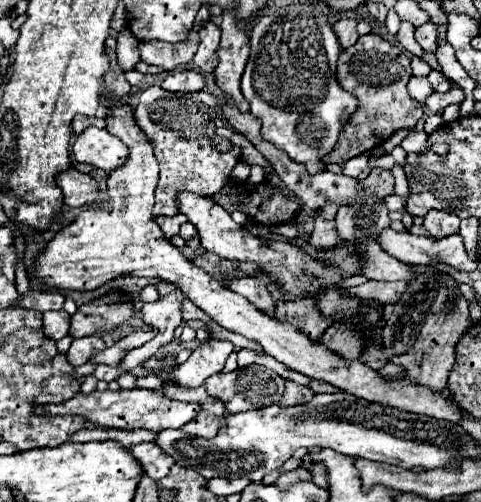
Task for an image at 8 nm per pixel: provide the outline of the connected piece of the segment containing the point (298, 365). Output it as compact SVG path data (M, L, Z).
M109 103L107 105L107 131L119 137L127 149L127 161L113 169L107 177L107 193L101 199L101 205L85 209L73 223L63 227L53 241L49 241L43 255L35 261L35 277L57 289L97 289L107 281L119 277L155 277L167 283L173 283L189 301L193 301L201 311L205 311L217 325L227 331L239 333L251 341L257 341L263 351L283 365L299 371L311 379L321 379L357 395L365 401L373 401L379 405L397 407L409 413L419 413L443 421L459 423L463 413L457 405L445 399L445 393L433 391L429 387L405 381L405 379L385 379L379 371L371 369L363 361L347 361L341 355L333 353L331 349L319 341L311 341L303 331L293 327L291 323L277 321L275 317L265 315L255 305L251 305L243 295L233 293L219 279L203 271L201 267L193 265L177 247L173 247L159 225L155 223L153 215L153 191L159 179L157 159L153 157L153 147L147 141L145 133L135 121L133 107L129 103Z

